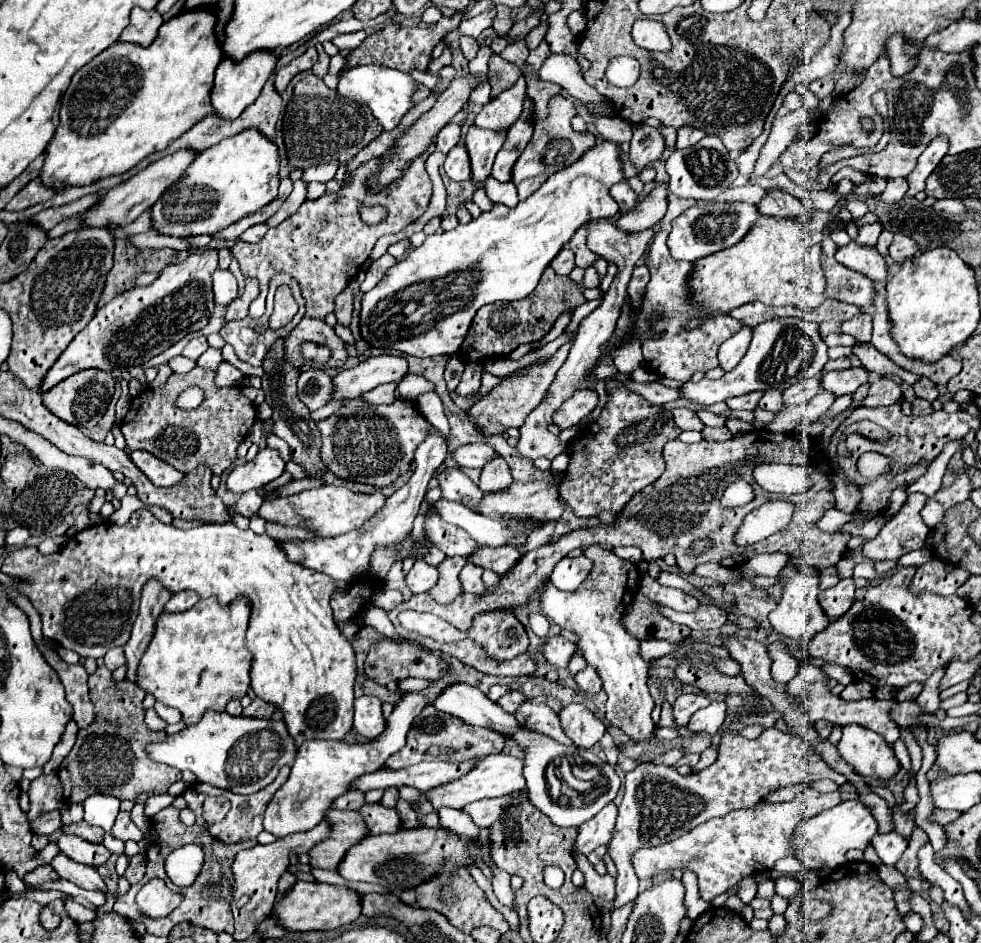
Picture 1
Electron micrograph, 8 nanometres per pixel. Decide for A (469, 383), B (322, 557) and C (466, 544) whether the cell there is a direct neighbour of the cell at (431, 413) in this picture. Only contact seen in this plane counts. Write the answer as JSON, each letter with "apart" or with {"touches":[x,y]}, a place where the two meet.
{"A":"apart","B":{"touches":[442,435]},"C":"apart"}

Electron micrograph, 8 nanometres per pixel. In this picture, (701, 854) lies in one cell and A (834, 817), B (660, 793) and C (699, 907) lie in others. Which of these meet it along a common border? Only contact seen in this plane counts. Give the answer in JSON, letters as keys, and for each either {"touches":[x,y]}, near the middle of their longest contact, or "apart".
{"A":{"touches":[807,819]},"B":{"touches":[686,833]},"C":{"touches":[698,885]}}

